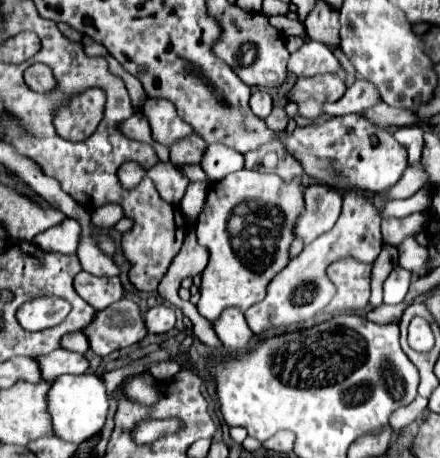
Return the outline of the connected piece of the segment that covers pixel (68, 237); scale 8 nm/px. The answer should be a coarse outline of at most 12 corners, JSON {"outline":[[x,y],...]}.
{"outline":[[65,219],[37,235],[33,243],[45,251],[73,255],[81,227]]}

